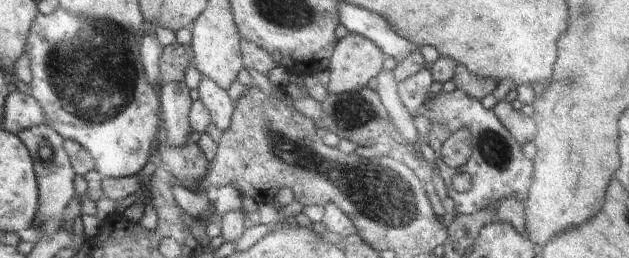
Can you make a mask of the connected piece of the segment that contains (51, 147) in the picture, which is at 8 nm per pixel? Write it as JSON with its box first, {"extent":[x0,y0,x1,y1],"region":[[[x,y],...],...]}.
{"extent":[17,124,75,239],"region":[[[46,124],[19,131],[17,136],[26,143],[30,150],[31,157],[34,159],[35,173],[38,175],[39,220],[35,221],[33,227],[39,230],[39,239],[55,237],[56,233],[64,231],[64,215],[75,196],[73,182],[75,171],[63,146],[64,139]]]}

